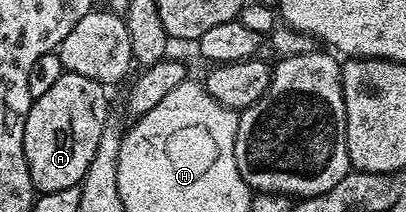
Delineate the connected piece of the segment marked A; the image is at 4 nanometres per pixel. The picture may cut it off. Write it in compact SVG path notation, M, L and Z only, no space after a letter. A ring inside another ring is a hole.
M62 71L59 82L54 82L47 94L34 99L23 130L23 150L31 182L38 193L80 185L87 166L91 166L91 158L95 158L95 146L99 146L105 119L111 114L105 92L104 84L83 78L83 74Z

